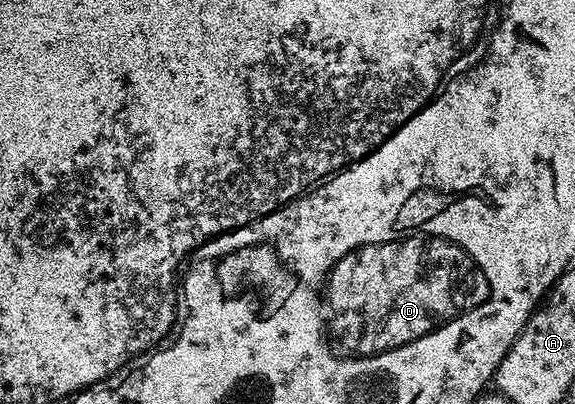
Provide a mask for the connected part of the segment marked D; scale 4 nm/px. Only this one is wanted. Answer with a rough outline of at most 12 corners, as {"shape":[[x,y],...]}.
{"shape":[[431,230],[331,262],[323,322],[351,366],[495,298]]}

